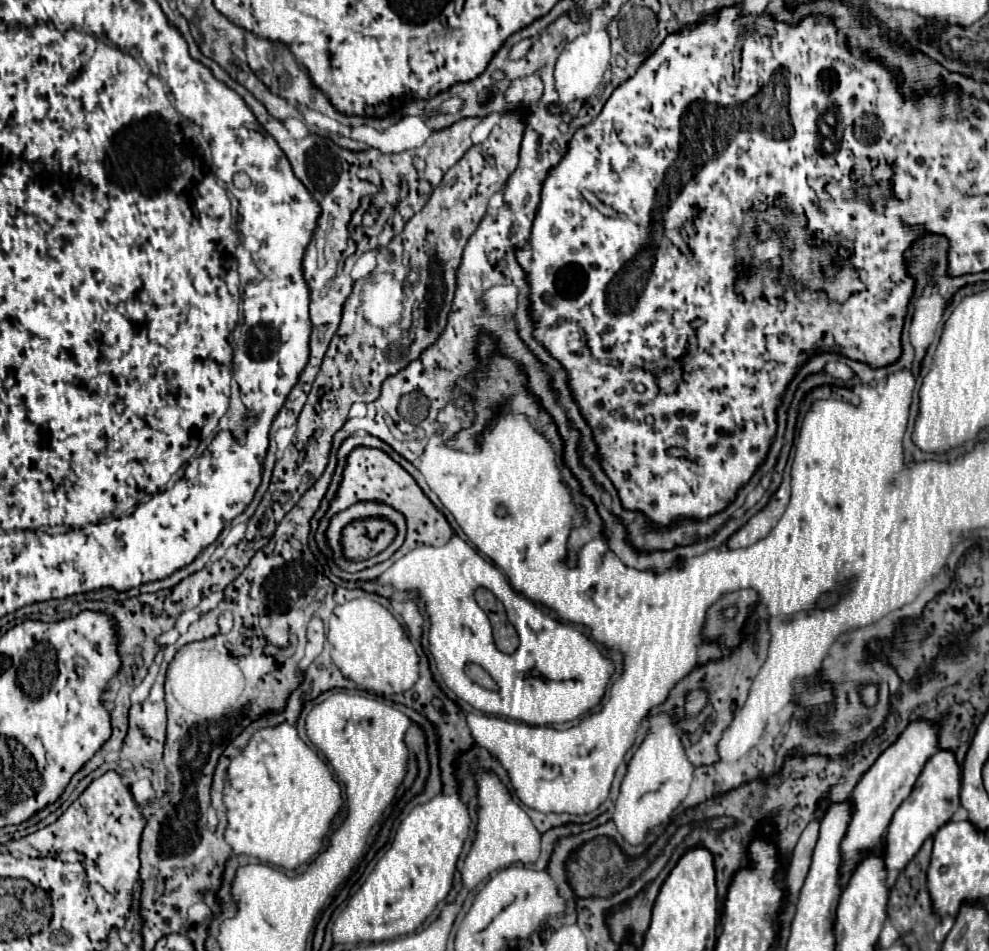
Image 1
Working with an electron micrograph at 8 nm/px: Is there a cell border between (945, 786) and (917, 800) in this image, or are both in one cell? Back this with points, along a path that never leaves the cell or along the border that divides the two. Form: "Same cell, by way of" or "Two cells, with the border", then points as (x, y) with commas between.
Same cell, by way of (930, 790)

